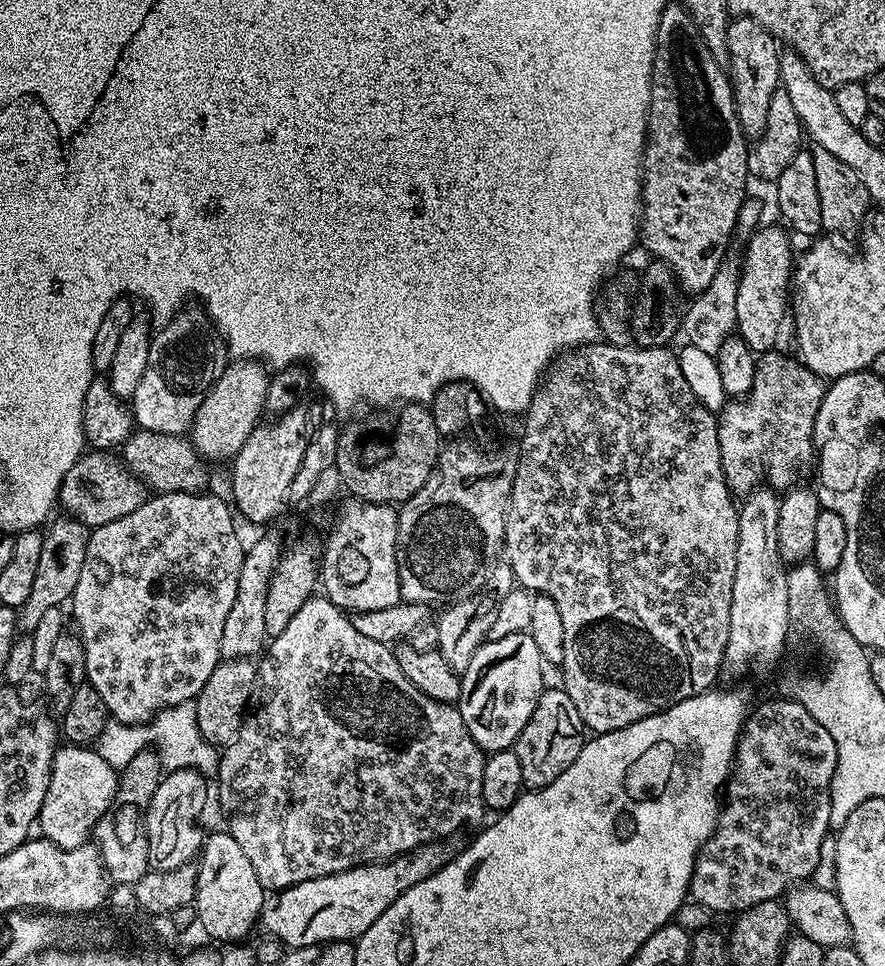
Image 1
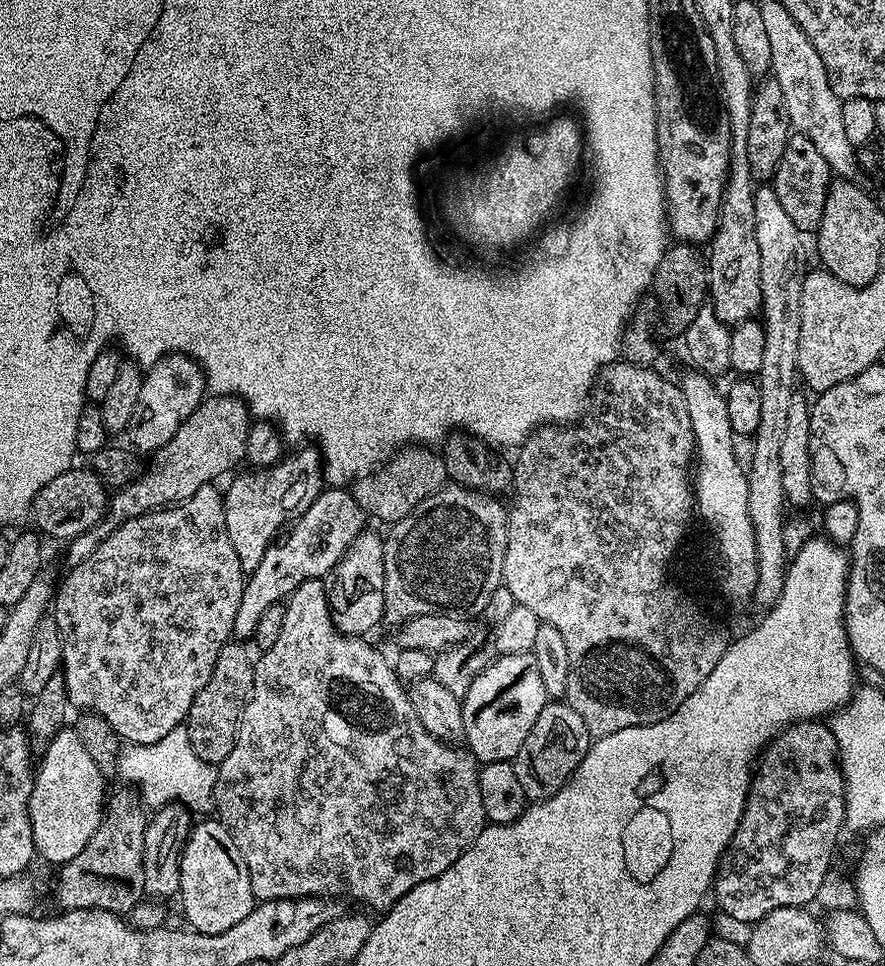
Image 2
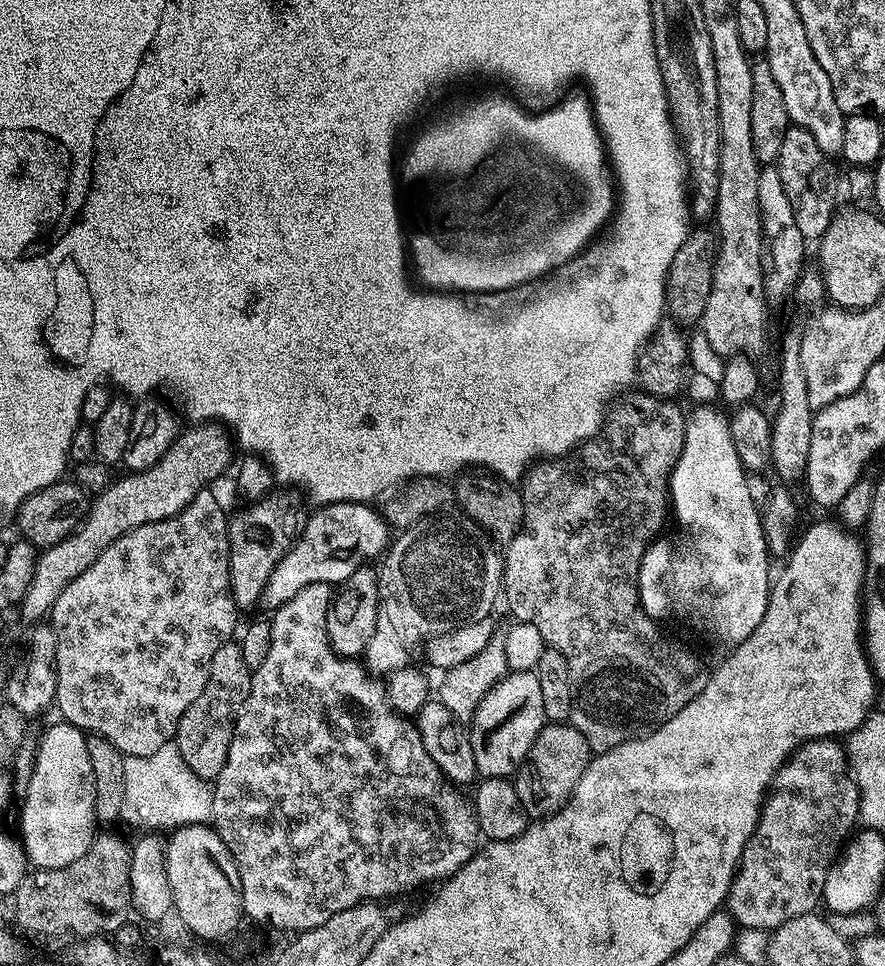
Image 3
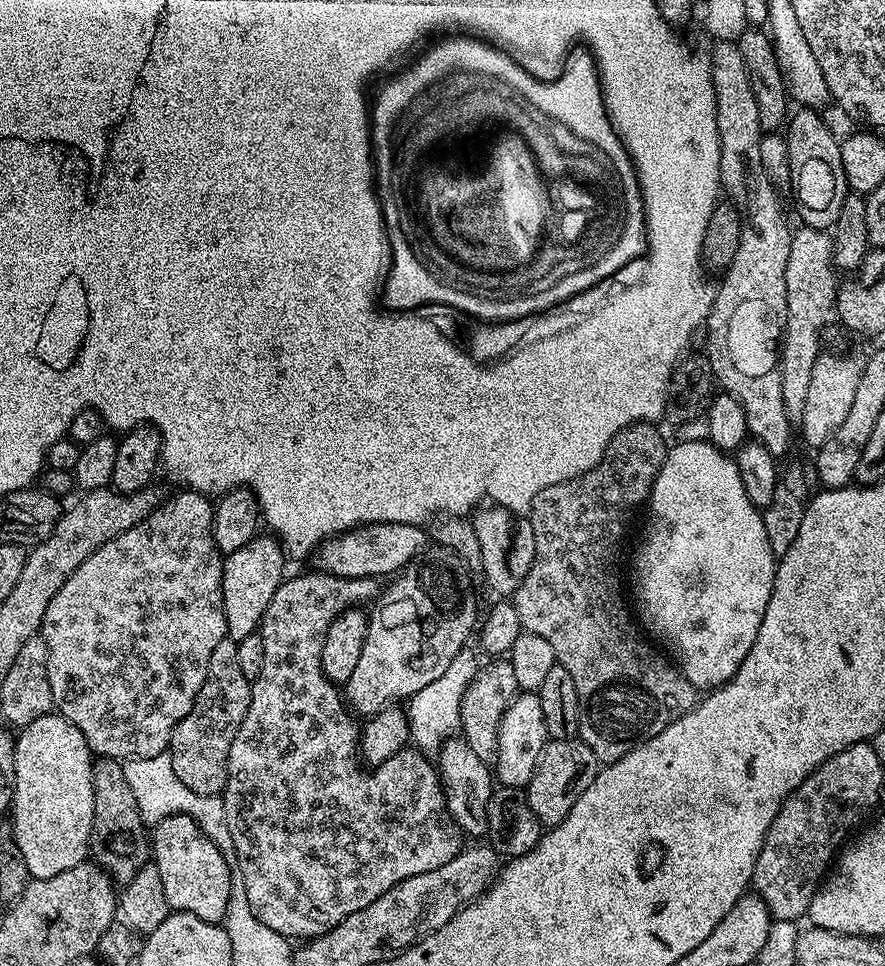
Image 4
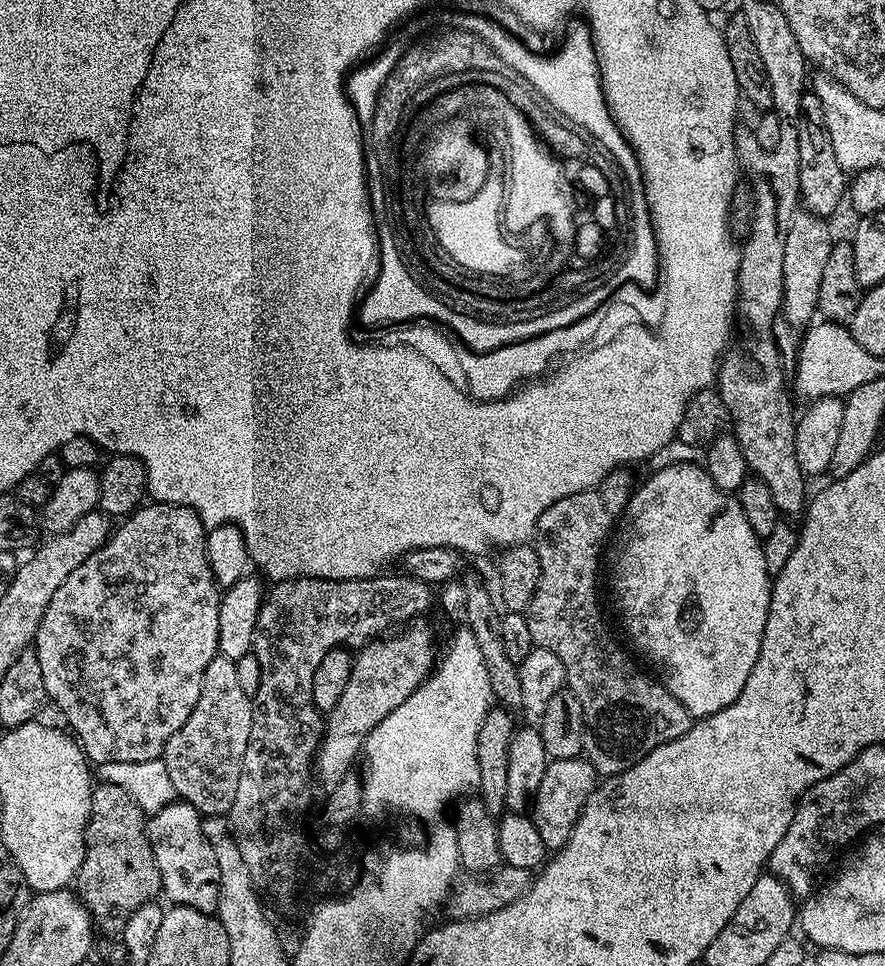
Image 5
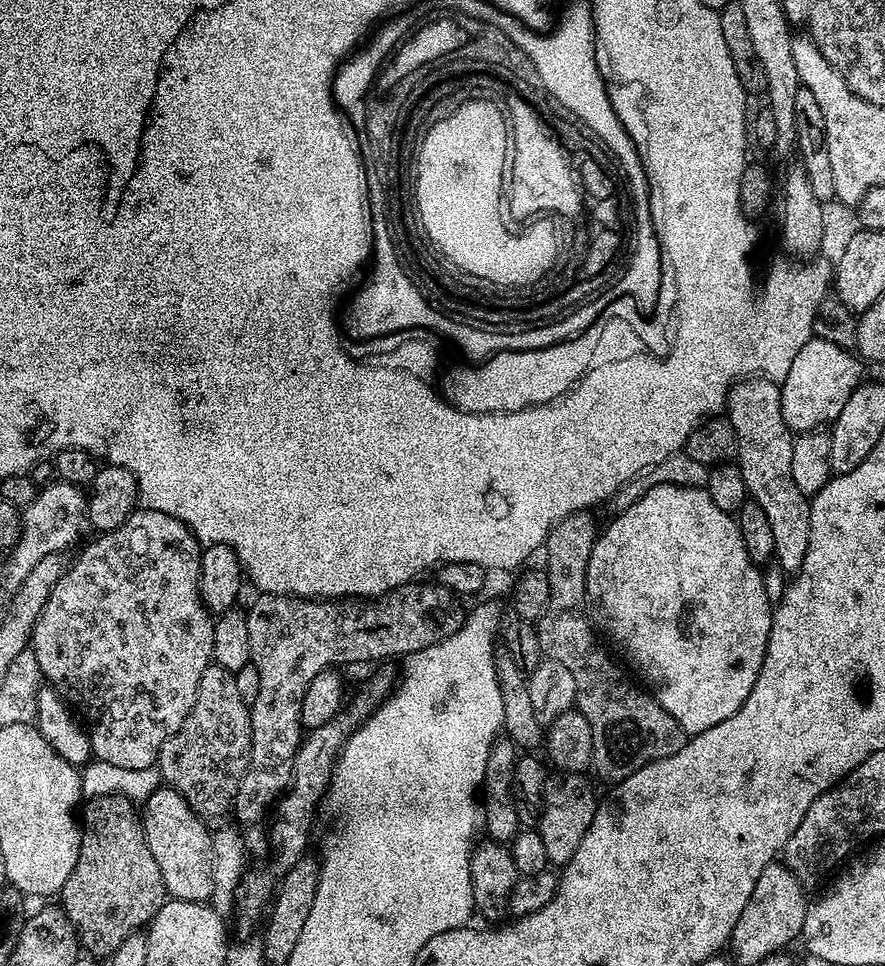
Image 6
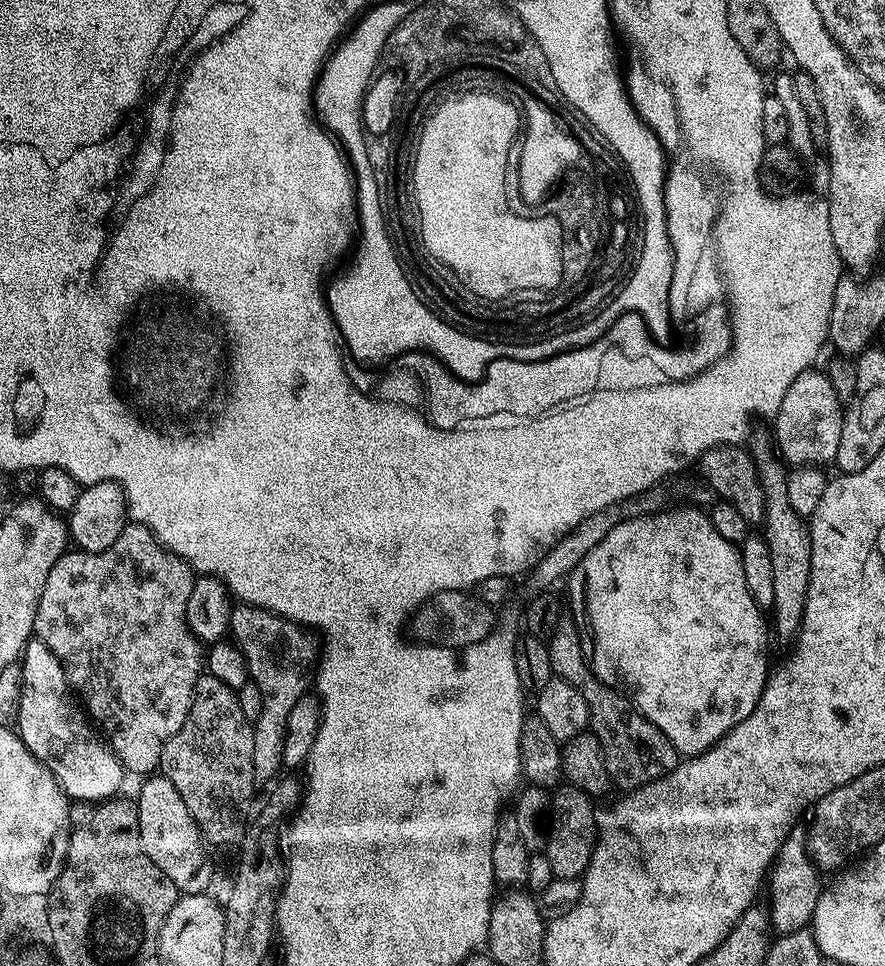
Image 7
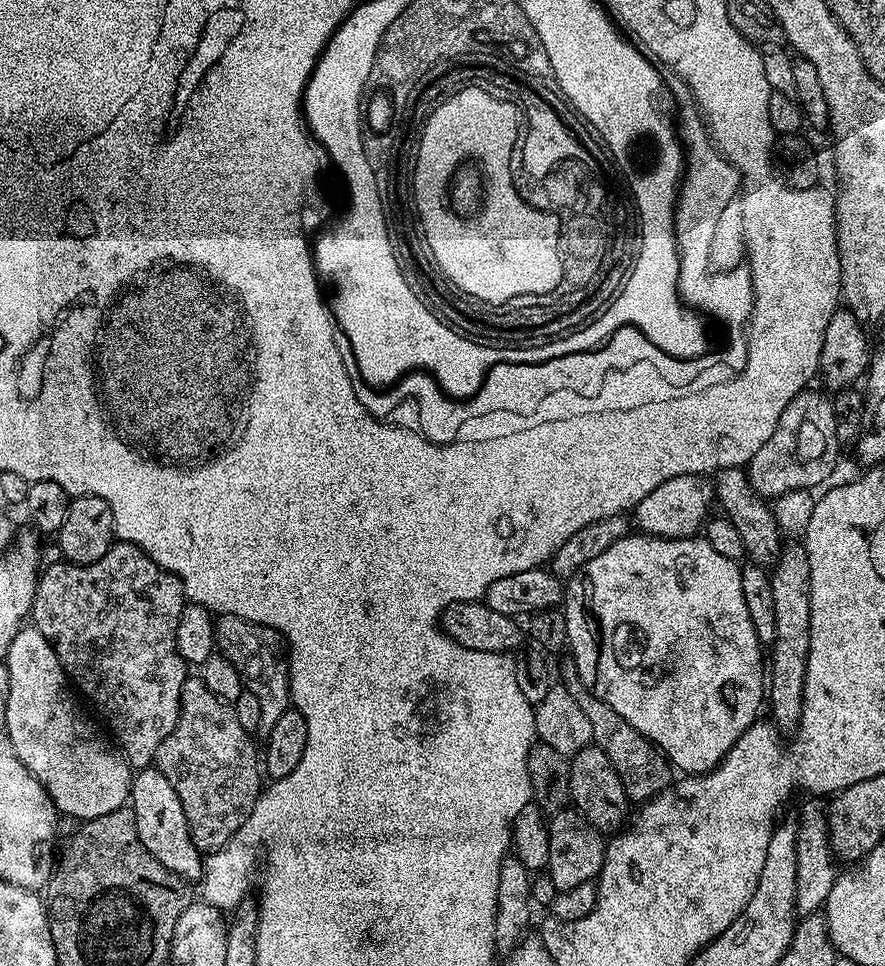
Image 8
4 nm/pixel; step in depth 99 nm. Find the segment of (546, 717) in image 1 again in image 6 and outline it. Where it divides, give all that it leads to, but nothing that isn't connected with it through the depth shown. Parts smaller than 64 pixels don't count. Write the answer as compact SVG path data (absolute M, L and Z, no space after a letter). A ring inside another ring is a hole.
M557 771L549 775L548 781L544 784L538 831L542 843L546 846L546 858L549 865L563 866L570 862L570 858L574 858L574 850L578 850L578 842L582 842L594 818L598 795L596 796L588 778L587 775L578 772Z

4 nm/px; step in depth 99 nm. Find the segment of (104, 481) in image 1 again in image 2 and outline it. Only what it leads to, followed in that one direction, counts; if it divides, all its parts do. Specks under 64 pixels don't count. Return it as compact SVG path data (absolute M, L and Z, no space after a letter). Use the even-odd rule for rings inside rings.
M73 466L58 474L54 482L46 482L46 486L42 486L42 490L34 498L30 516L31 519L36 519L35 527L45 537L57 536L63 542L68 542L73 536L89 532L104 517L108 511L109 499L109 489L100 481L97 472L88 466Z

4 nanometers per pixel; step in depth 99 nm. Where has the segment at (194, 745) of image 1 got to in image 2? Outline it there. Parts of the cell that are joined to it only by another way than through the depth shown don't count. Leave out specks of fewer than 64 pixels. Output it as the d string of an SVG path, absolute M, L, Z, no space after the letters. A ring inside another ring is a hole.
M187 727L170 730L166 738L153 744L128 744L121 747L119 775L125 776L138 789L141 801L155 810L165 804L183 802L189 809L204 808L213 803L216 795L217 769L200 760L201 753L190 746Z

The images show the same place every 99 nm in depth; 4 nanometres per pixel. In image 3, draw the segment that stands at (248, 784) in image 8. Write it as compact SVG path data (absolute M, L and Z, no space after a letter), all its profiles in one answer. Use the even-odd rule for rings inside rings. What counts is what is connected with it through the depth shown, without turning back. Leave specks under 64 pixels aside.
M229 642L218 646L210 661L210 678L206 678L206 687L202 694L198 694L194 706L182 714L174 743L186 766L190 766L198 778L215 782L218 774L222 774L222 766L226 766L226 758L230 754L236 719L250 694L252 673L253 669L248 668L242 658L239 643Z

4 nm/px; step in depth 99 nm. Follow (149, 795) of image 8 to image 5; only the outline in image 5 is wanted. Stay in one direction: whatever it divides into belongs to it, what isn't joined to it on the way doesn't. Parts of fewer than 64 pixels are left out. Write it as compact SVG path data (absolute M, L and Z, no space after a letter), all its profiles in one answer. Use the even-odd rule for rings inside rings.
M173 802L162 810L151 813L147 817L148 841L154 850L154 858L158 862L158 874L163 895L169 896L173 905L192 907L194 910L215 913L219 896L219 872L217 859L211 850L211 844L203 833L203 819L198 809L192 804Z

